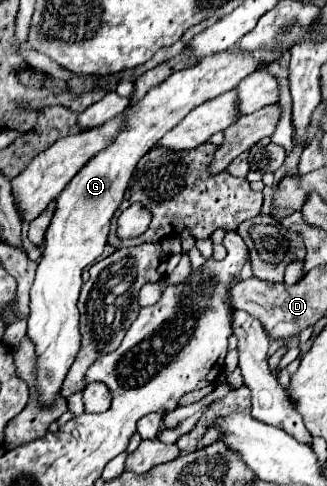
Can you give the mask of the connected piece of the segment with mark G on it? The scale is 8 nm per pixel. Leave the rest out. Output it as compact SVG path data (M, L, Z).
M293 27L285 33L285 39L279 39L279 43L275 43L273 51L269 49L261 49L255 53L247 53L247 55L237 55L237 53L217 53L217 55L209 55L205 59L201 59L201 63L197 63L191 69L185 71L177 71L173 73L169 79L165 79L159 87L153 87L141 101L131 105L131 111L127 113L125 119L125 127L121 131L121 135L117 135L115 143L111 143L105 151L101 151L99 155L95 155L77 175L75 179L61 191L61 195L57 197L57 209L51 217L49 229L45 233L45 243L43 243L43 255L37 267L37 277L35 283L31 287L31 315L27 319L27 337L35 343L35 353L37 353L37 367L39 367L39 395L41 399L55 399L55 395L61 389L61 383L79 351L79 311L77 311L77 301L79 301L79 289L81 289L81 273L85 265L91 265L97 261L97 257L103 253L105 245L107 245L107 235L109 235L109 223L111 217L115 215L115 211L119 209L123 195L127 191L129 179L133 175L135 165L139 163L139 159L157 143L157 139L161 139L167 131L171 131L191 109L195 109L197 105L237 87L237 83L247 77L249 73L253 73L259 65L271 63L281 59L281 55L285 51L289 51L295 43L299 43L307 33L311 31L311 27Z

